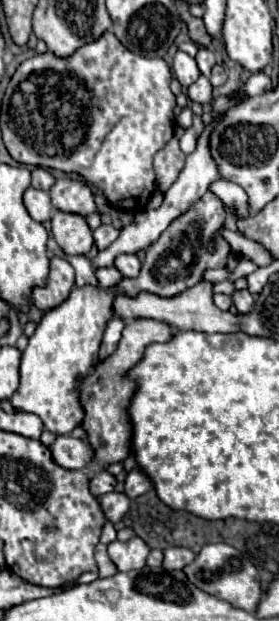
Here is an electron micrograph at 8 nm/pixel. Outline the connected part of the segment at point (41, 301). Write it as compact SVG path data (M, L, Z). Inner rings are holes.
M50 258L50 274L46 286L32 288L32 302L40 310L52 310L60 306L74 286L74 268L66 258Z

